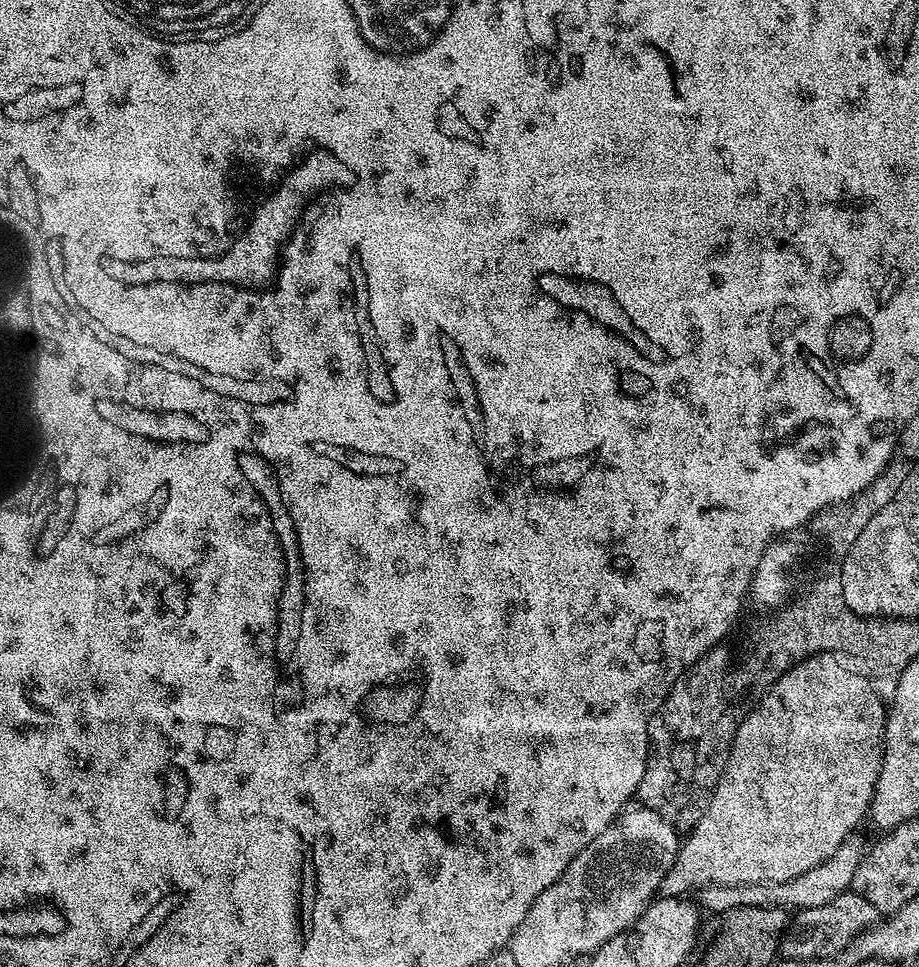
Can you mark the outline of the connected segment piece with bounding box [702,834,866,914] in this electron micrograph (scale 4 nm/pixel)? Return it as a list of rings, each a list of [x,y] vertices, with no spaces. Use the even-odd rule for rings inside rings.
[[[860,834],[848,836],[838,846],[835,854],[826,862],[814,866],[814,870],[806,870],[798,878],[781,884],[709,884],[703,889],[703,907],[709,908],[713,914],[729,912],[738,906],[779,906],[785,910],[799,910],[802,908],[817,908],[826,906],[826,902],[834,902],[834,898],[852,888],[852,879],[856,877],[858,866],[864,860],[866,843]]]

